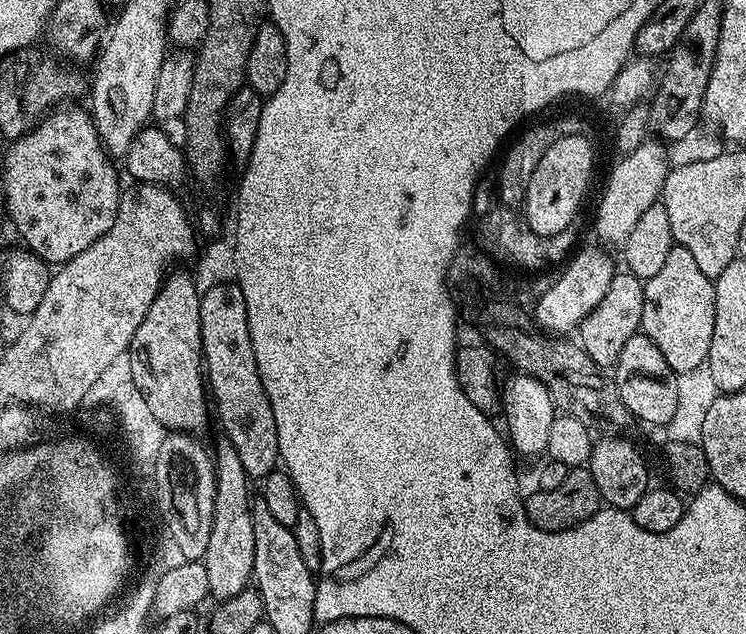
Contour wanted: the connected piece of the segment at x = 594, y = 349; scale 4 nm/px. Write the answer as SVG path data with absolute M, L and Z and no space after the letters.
M620 270L613 275L602 302L598 302L598 306L594 306L590 314L586 314L578 329L578 343L599 369L611 369L618 354L622 354L622 346L626 346L627 339L641 331L643 301L644 281L639 280L632 272Z

